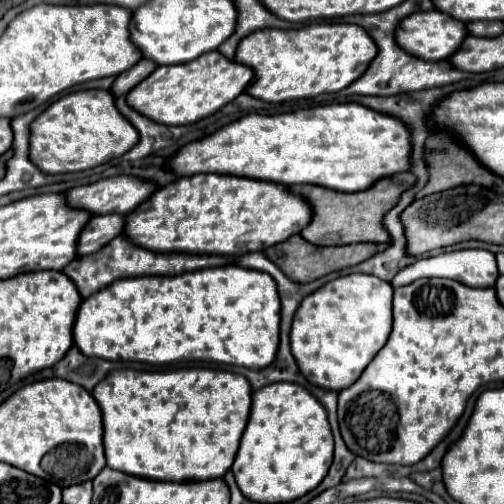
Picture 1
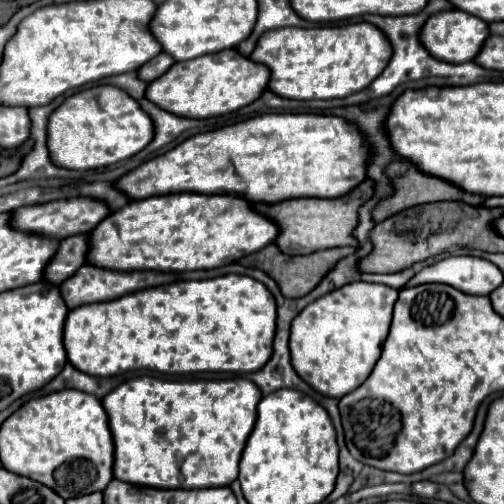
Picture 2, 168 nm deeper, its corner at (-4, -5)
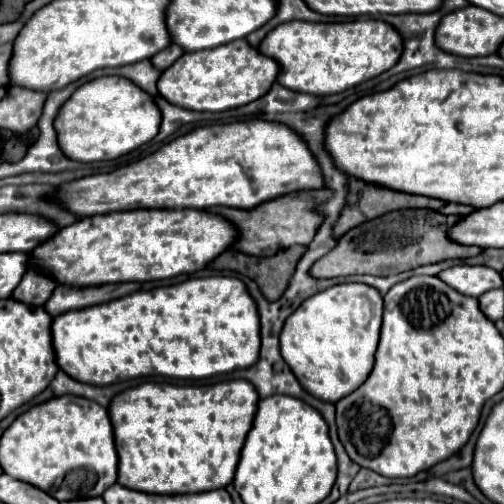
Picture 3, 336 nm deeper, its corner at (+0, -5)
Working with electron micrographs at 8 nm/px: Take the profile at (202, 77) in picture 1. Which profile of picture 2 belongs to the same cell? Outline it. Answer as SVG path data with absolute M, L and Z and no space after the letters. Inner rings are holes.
M232 48L228 52L218 52L216 56L188 60L188 64L174 64L160 80L154 80L148 86L146 98L184 118L212 118L252 104L268 88L268 80L270 70L264 64L254 62Z

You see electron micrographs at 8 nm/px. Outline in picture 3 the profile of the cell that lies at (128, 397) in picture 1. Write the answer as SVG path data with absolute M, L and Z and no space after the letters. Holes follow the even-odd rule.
M248 380L213 385L174 385L144 382L116 394L108 406L118 452L118 484L150 494L192 494L226 488L234 480L244 438L252 428L258 392Z

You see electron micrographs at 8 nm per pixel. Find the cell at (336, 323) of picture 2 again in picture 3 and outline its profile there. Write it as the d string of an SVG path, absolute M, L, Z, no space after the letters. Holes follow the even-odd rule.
M338 284L304 300L286 320L280 352L298 382L316 398L338 402L372 372L382 326L382 294L368 284Z

